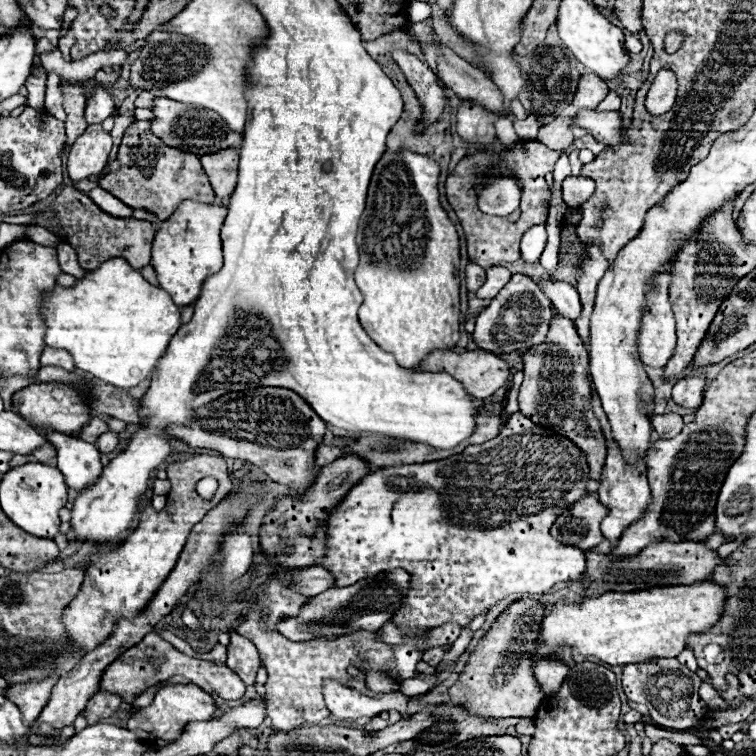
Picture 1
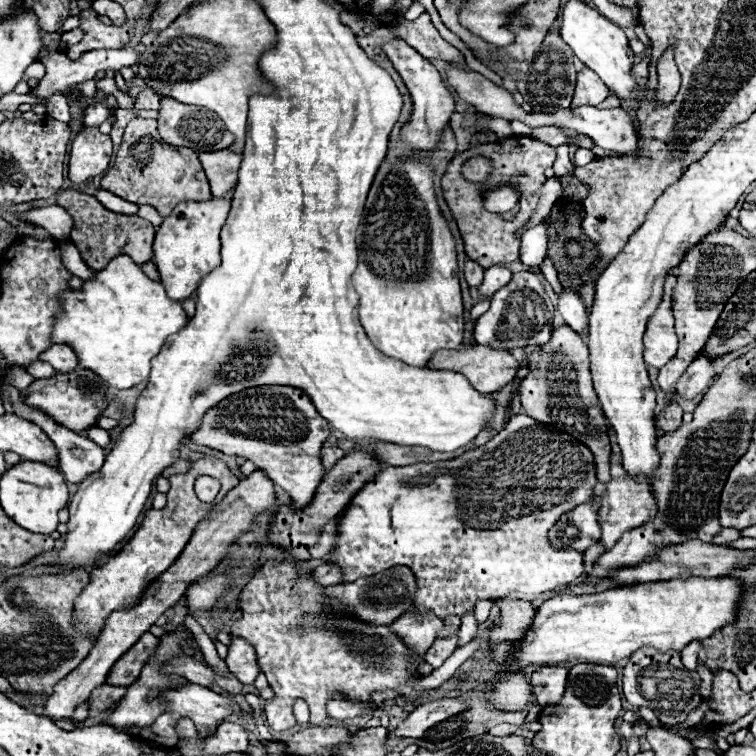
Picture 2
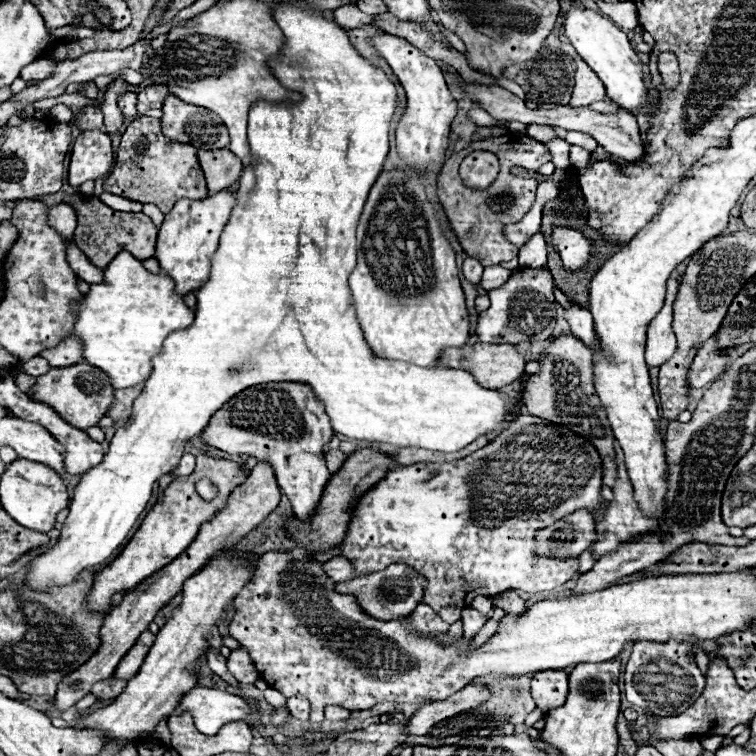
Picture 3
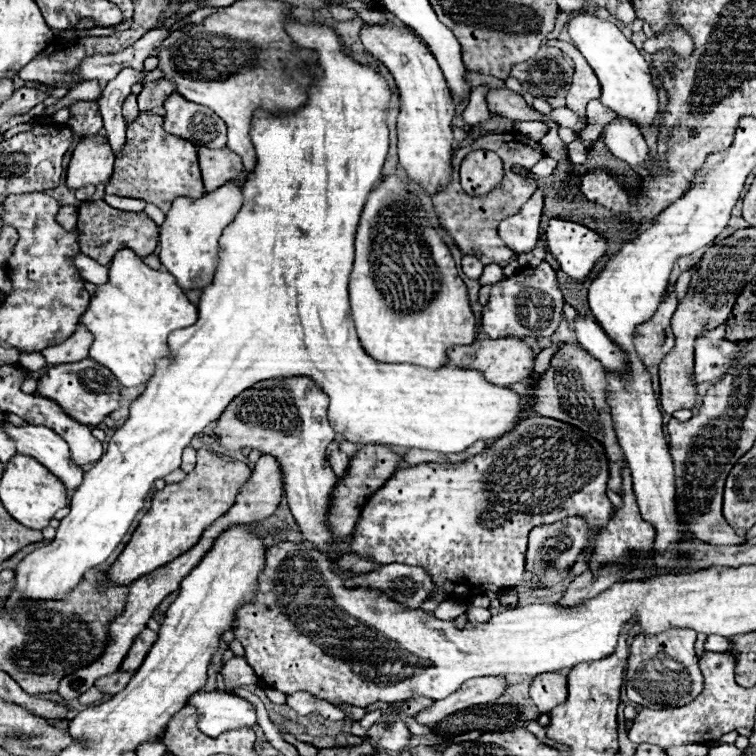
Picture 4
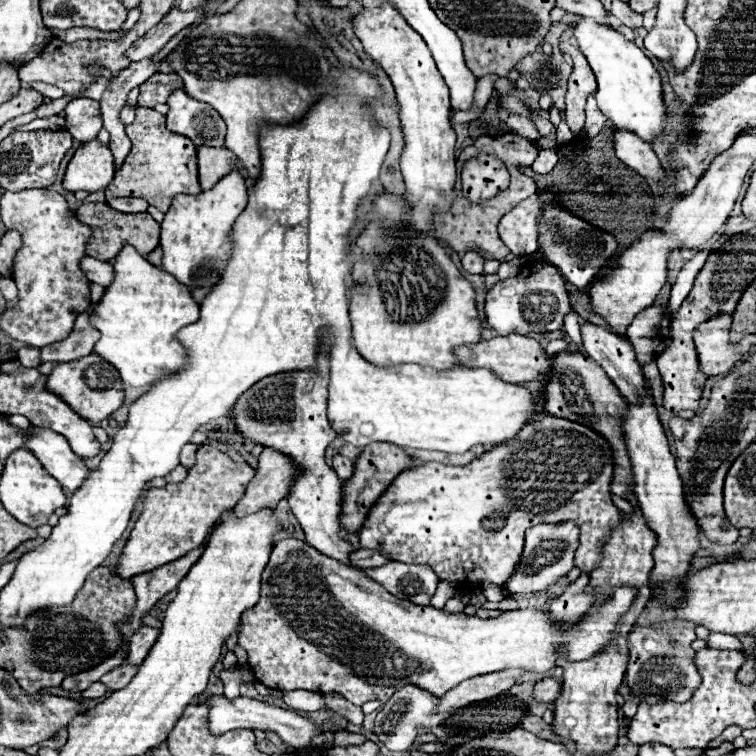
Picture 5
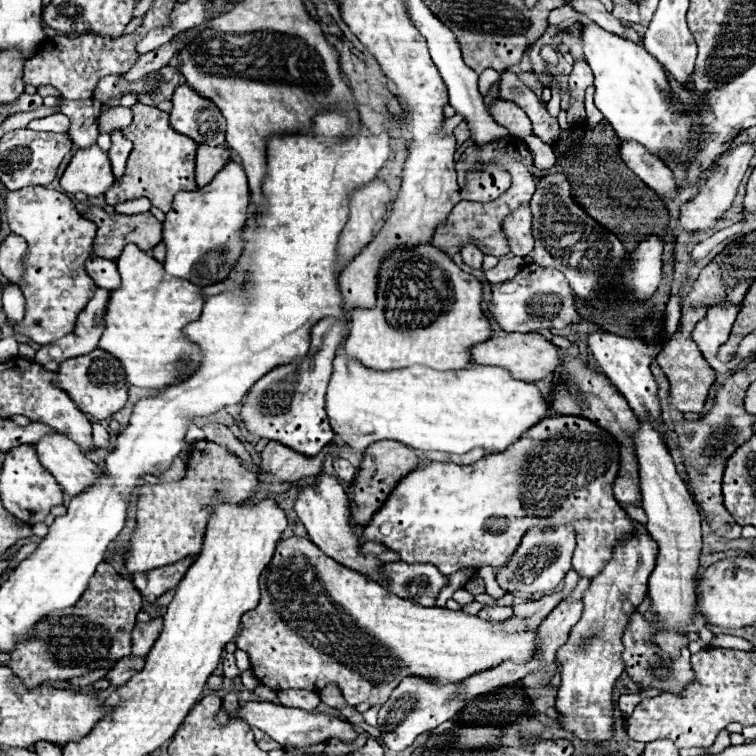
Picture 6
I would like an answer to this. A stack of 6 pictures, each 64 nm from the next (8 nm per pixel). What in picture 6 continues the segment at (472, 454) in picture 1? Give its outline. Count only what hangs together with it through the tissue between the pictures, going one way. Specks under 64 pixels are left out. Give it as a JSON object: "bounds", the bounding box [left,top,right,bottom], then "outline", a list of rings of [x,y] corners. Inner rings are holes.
{"bounds":[362,416,634,579],"outline":[[[550,416],[548,420],[540,420],[536,428],[528,428],[512,448],[484,456],[476,464],[458,466],[452,462],[430,462],[418,468],[418,472],[410,472],[396,484],[392,496],[364,526],[362,538],[364,542],[384,544],[396,552],[402,562],[434,564],[444,576],[466,568],[480,570],[480,566],[486,564],[492,566],[496,574],[500,566],[512,558],[528,528],[572,524],[576,528],[572,567],[580,577],[592,579],[592,574],[601,572],[612,558],[614,544],[628,538],[628,532],[634,528],[634,522],[618,506],[612,494],[618,466],[618,444],[606,430],[584,418]]]}

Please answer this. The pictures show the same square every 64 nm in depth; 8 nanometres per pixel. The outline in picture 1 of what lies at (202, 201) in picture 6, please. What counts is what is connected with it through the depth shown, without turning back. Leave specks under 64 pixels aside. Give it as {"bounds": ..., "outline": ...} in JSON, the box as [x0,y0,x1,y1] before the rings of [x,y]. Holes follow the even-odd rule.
{"bounds":[152,200,228,308],"outline":[[[184,200],[156,232],[152,242],[152,266],[156,270],[160,288],[172,296],[176,306],[182,308],[194,304],[202,292],[204,280],[222,268],[220,228],[224,224],[226,212],[228,210],[218,204]]]}

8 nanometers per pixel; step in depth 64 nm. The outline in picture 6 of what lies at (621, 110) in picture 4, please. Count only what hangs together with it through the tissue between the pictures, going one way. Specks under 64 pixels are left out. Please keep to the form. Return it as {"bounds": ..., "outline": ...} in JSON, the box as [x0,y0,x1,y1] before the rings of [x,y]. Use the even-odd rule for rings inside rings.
{"bounds":[580,24,692,158],"outline":[[[584,24],[580,30],[582,50],[586,62],[594,72],[594,102],[604,118],[612,124],[620,140],[634,140],[648,148],[652,154],[670,152],[688,158],[692,148],[692,116],[676,110],[670,98],[668,80],[662,66],[642,46],[616,36],[598,24]]]}

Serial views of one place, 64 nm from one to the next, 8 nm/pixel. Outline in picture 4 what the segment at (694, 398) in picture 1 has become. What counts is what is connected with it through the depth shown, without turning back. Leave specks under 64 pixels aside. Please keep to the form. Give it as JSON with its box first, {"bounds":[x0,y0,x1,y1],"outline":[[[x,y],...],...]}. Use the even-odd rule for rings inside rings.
{"bounds":[694,326,744,384],"outline":[[[718,326],[706,332],[702,338],[698,338],[696,340],[696,364],[694,364],[696,384],[724,376],[736,352],[742,346],[744,346],[742,342],[734,344],[724,338],[724,326]]]}

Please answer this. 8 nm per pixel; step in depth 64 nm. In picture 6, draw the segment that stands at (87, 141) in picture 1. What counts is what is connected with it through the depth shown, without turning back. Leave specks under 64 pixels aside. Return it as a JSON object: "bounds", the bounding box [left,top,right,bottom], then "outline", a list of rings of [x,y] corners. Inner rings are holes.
{"bounds":[60,144,114,196],"outline":[[[98,144],[78,150],[60,178],[60,186],[70,194],[84,192],[88,196],[98,196],[104,194],[112,184],[114,174],[108,152],[104,152]]]}

